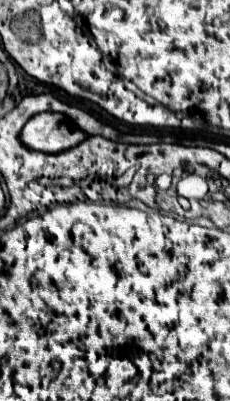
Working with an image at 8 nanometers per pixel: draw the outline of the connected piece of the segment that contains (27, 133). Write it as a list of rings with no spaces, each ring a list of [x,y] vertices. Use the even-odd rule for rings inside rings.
[[[42,112],[32,116],[20,132],[20,142],[28,150],[46,154],[58,154],[62,150],[68,150],[70,146],[82,142],[82,138],[86,138],[86,134],[74,128],[74,124],[70,124],[58,112]]]

